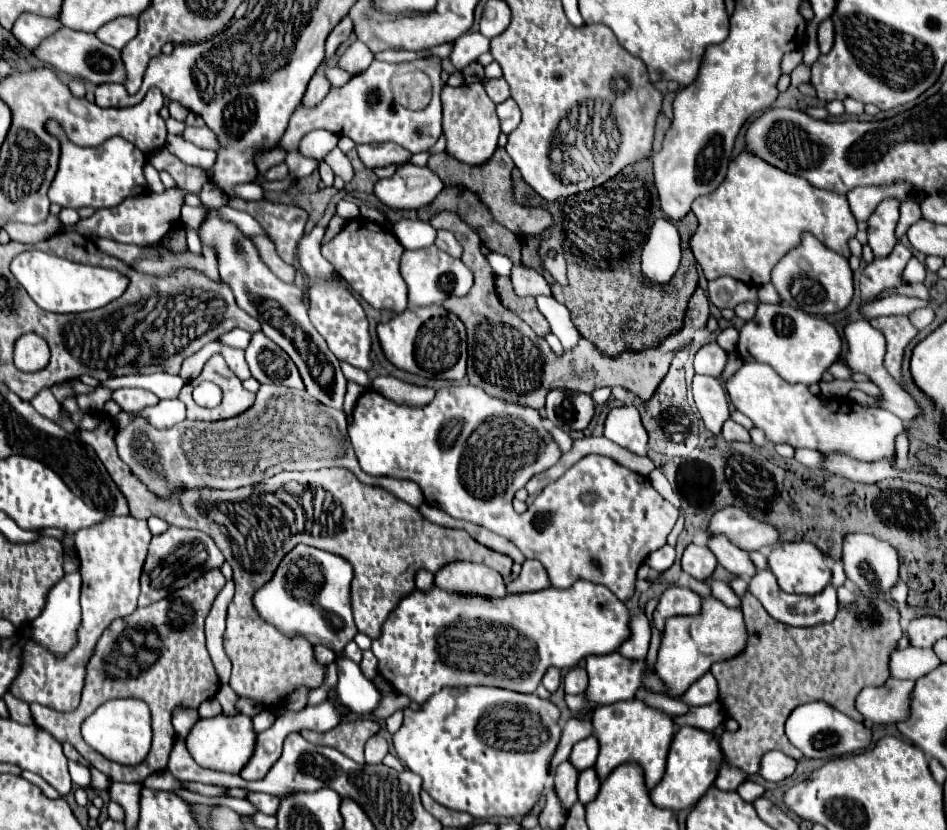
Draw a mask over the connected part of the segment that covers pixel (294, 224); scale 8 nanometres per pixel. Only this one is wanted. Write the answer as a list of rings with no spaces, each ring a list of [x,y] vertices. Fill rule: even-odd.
[[[234,199],[228,203],[238,211],[246,211],[252,215],[270,235],[276,245],[278,255],[286,263],[294,263],[296,243],[304,235],[304,225],[308,221],[308,213],[302,207],[272,203],[272,201],[244,201]]]

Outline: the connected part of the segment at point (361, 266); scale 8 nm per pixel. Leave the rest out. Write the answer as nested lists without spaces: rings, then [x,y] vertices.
[[[350,219],[344,229],[322,245],[322,255],[332,263],[338,275],[376,309],[390,309],[402,313],[408,307],[408,287],[400,275],[400,257],[404,247],[386,227],[368,219]]]

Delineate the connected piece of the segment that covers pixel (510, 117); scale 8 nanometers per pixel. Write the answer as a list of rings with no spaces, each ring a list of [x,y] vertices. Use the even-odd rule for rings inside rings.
[[[508,99],[508,101],[504,101],[504,103],[498,105],[498,117],[500,117],[502,131],[506,135],[510,135],[518,127],[518,123],[520,123],[520,109],[514,103],[514,99]]]

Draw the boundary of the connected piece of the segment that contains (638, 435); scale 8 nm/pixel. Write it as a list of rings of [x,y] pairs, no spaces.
[[[614,407],[604,423],[604,437],[614,441],[616,445],[636,453],[646,455],[648,433],[640,421],[640,413],[636,407]]]

